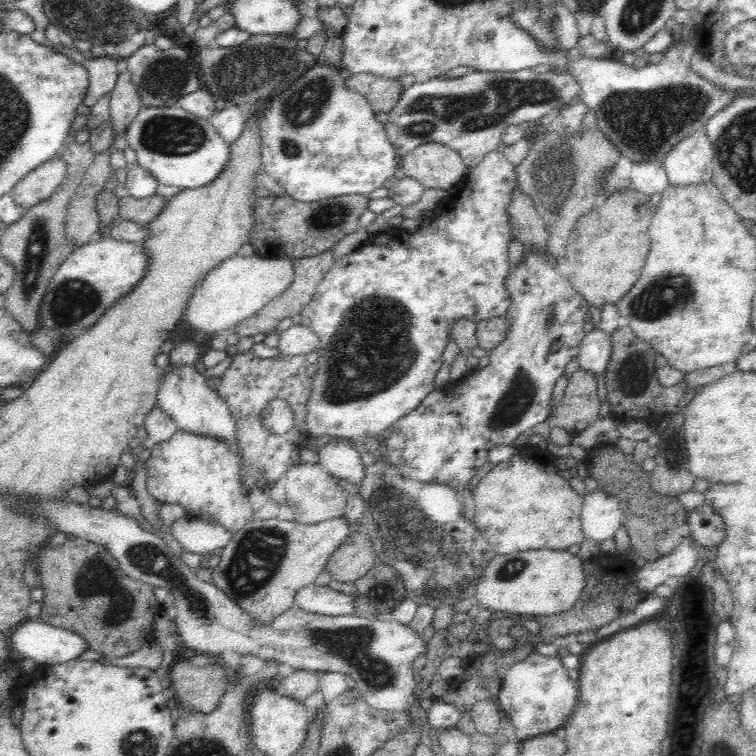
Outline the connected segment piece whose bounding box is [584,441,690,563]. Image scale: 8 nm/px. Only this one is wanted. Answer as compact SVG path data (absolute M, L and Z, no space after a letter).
M615 441L600 443L587 451L584 459L588 476L594 478L598 489L619 499L623 511L622 526L628 532L630 548L643 556L647 562L654 562L661 557L658 552L655 536L659 532L673 531L686 526L688 512L676 496L658 494L650 485L649 473L642 470L641 464L634 461L634 456L622 453Z

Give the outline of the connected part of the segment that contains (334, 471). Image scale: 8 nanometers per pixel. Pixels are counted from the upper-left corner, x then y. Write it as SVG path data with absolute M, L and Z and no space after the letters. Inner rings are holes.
M335 437L326 443L319 451L318 463L337 482L360 486L365 475L366 465L348 439Z

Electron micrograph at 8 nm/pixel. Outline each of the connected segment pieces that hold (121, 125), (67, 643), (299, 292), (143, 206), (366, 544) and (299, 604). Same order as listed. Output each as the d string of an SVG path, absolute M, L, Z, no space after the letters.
M128 69L116 74L116 84L109 95L113 129L119 136L125 137L128 124L135 120L136 114L144 106Z
M34 619L20 624L8 640L12 651L41 665L68 662L89 650L78 634Z
M334 247L326 250L323 254L314 257L305 257L294 259L292 262L294 268L293 282L282 294L279 294L274 300L263 306L256 314L245 321L236 324L230 330L222 333L224 335L236 332L238 336L254 336L256 333L274 332L279 322L284 318L292 318L296 314L301 314L301 308L306 306L316 294L318 283L324 278L324 275L332 269L335 260Z
M158 194L142 199L126 196L118 202L118 219L147 225L150 220L154 220L160 214L162 206L168 204L169 201L170 198L164 198L164 196L158 196Z
M362 530L352 533L328 558L322 571L329 573L331 580L354 582L364 576L373 566L376 553L368 533Z
M314 583L296 593L296 608L322 616L348 616L356 614L354 599L329 585L315 586Z

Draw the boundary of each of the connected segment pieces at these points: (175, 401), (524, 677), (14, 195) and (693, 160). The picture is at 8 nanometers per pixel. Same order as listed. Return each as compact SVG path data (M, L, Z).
M194 365L168 367L163 373L157 392L157 407L171 415L177 430L220 439L228 445L228 449L237 452L236 419L217 391L208 387L202 373L198 373Z
M535 651L508 668L499 690L498 703L502 715L514 725L518 742L556 731L574 712L579 692L567 671L558 657L540 655Z
M57 155L49 162L44 162L42 166L38 166L31 173L26 174L12 188L9 196L24 210L30 209L55 194L63 182L65 172L66 164Z
M704 132L684 138L662 162L668 184L684 188L712 181L713 156L712 144Z

